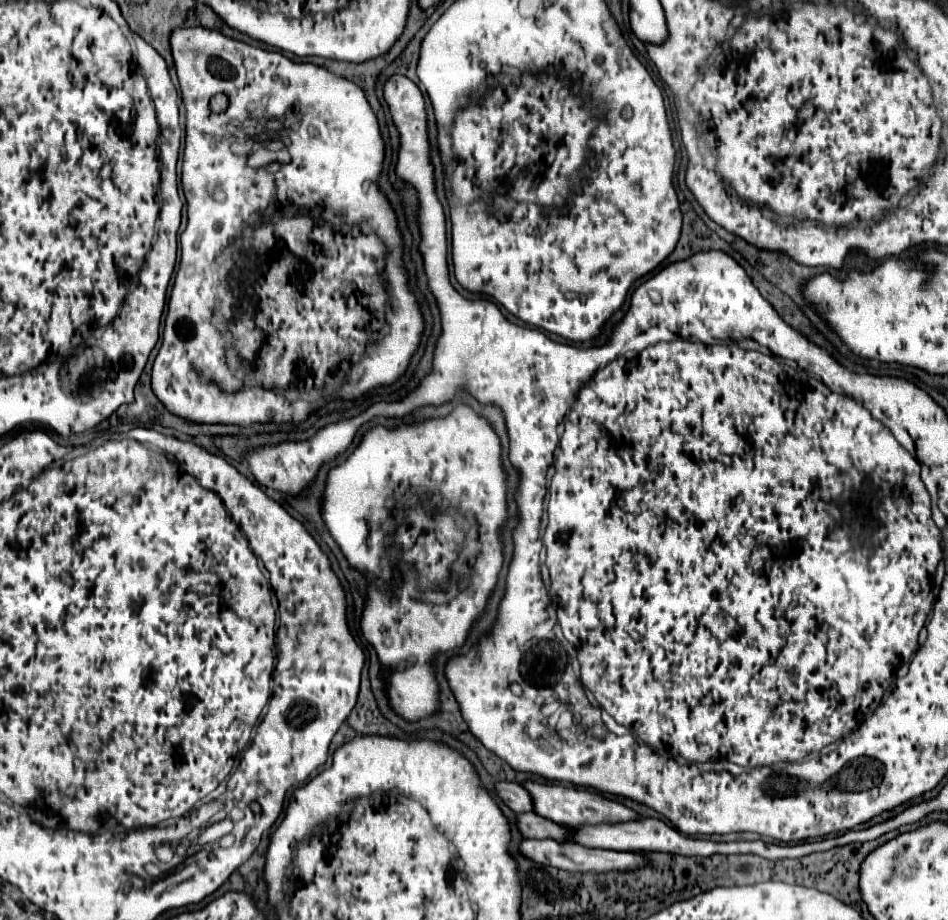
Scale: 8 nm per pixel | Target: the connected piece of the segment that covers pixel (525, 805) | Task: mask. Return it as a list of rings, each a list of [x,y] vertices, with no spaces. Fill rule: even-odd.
[[[497,782],[495,784],[495,792],[515,814],[531,812],[533,810],[531,796],[529,796],[529,792],[521,784],[515,784],[515,782]]]

